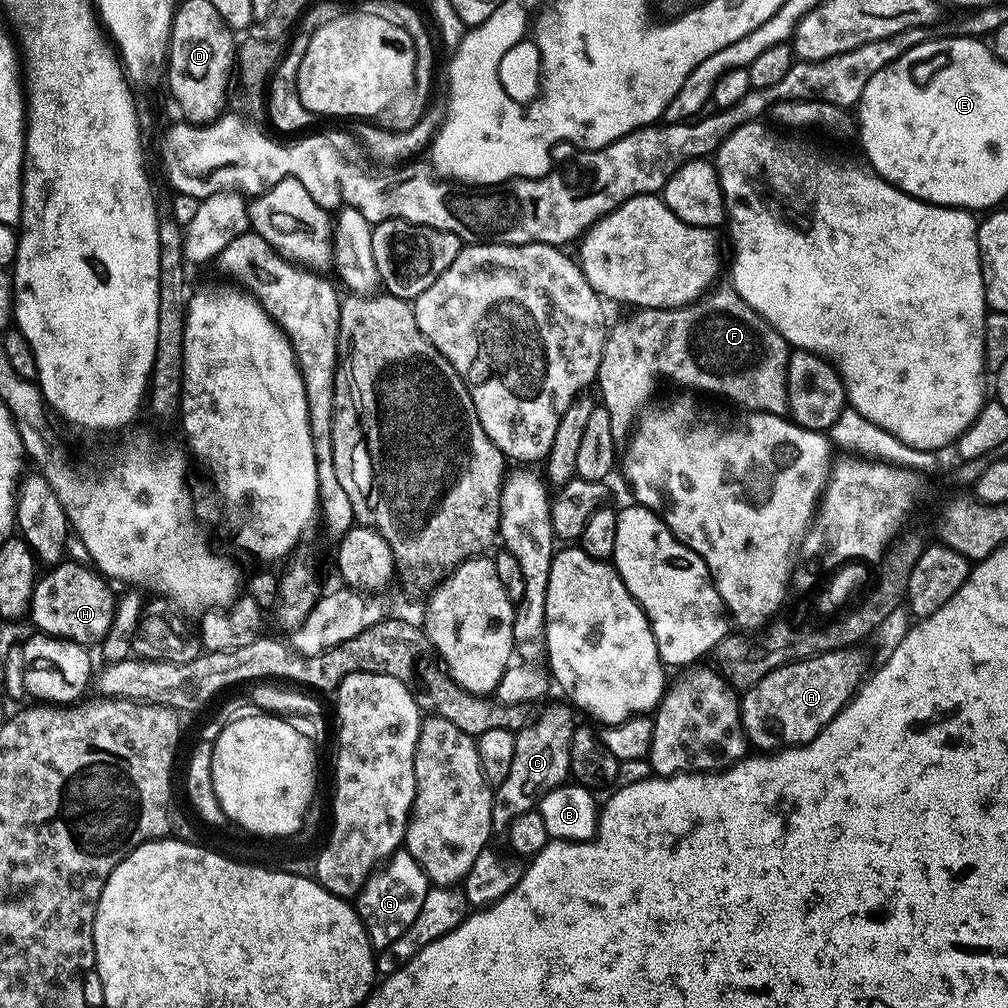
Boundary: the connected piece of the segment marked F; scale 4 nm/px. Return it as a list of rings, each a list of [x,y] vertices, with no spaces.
[[[717,287],[688,304],[685,308],[642,308],[633,311],[629,320],[620,320],[608,330],[608,341],[602,350],[602,362],[596,375],[602,407],[610,414],[610,430],[617,442],[629,435],[634,417],[641,411],[644,399],[656,386],[656,379],[665,376],[678,384],[713,392],[716,396],[729,396],[733,405],[750,412],[769,412],[775,416],[788,416],[788,387],[786,370],[790,345],[757,312],[736,293],[735,288]]]

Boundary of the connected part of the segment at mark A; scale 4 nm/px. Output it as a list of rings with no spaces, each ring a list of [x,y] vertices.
[[[860,646],[839,648],[836,652],[818,654],[805,660],[795,660],[770,670],[770,674],[766,674],[766,678],[762,678],[754,688],[747,689],[743,693],[740,701],[740,717],[749,741],[755,747],[757,744],[760,747],[757,749],[760,750],[795,748],[798,744],[810,742],[856,695],[866,673],[869,671],[864,650]]]

